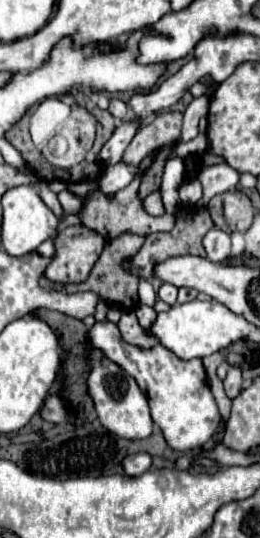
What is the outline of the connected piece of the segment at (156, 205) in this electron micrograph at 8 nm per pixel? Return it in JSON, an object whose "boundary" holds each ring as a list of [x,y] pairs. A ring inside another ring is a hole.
{"boundary":[[[159,191],[149,193],[149,195],[143,199],[143,209],[145,209],[149,215],[163,215],[163,213],[165,213],[165,207],[163,207],[163,201],[161,201],[161,193],[159,193]]]}

